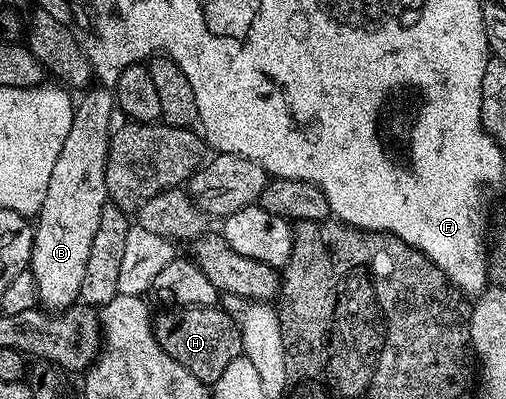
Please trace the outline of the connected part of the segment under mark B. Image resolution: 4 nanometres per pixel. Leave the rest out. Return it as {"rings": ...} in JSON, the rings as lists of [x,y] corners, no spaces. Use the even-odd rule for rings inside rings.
{"rings":[[[107,85],[97,87],[97,90],[89,89],[89,94],[75,103],[73,122],[66,140],[62,140],[62,152],[54,160],[54,172],[50,172],[46,200],[42,200],[42,208],[34,218],[30,269],[36,281],[39,305],[46,311],[64,311],[79,299],[86,259],[98,232],[100,214],[109,201],[104,181],[108,139],[114,126],[114,94]]]}

